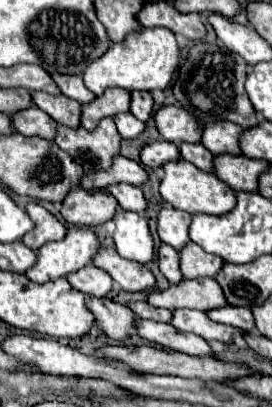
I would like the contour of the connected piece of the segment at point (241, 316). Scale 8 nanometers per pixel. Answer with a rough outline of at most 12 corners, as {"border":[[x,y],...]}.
{"border":[[222,306],[206,312],[210,320],[256,332],[250,308]]}

